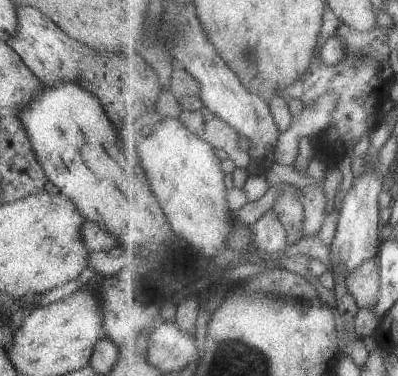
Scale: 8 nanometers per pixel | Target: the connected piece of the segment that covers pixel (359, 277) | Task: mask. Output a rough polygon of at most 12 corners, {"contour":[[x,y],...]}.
{"contour":[[379,259],[366,261],[348,279],[361,308],[376,309],[382,289]]}

